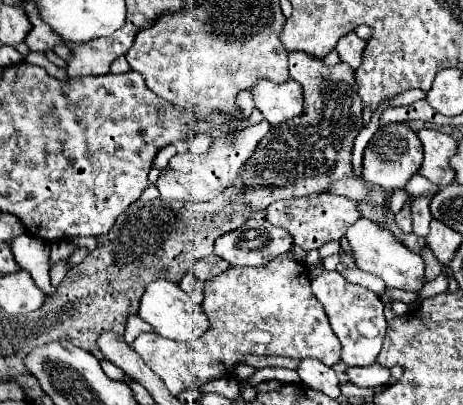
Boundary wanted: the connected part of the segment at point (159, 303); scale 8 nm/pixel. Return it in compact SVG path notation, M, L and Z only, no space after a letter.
M155 280L147 284L141 296L139 316L145 322L149 322L157 334L171 340L197 340L209 328L207 316L203 314L201 306L195 304L175 282L169 282L169 280Z

